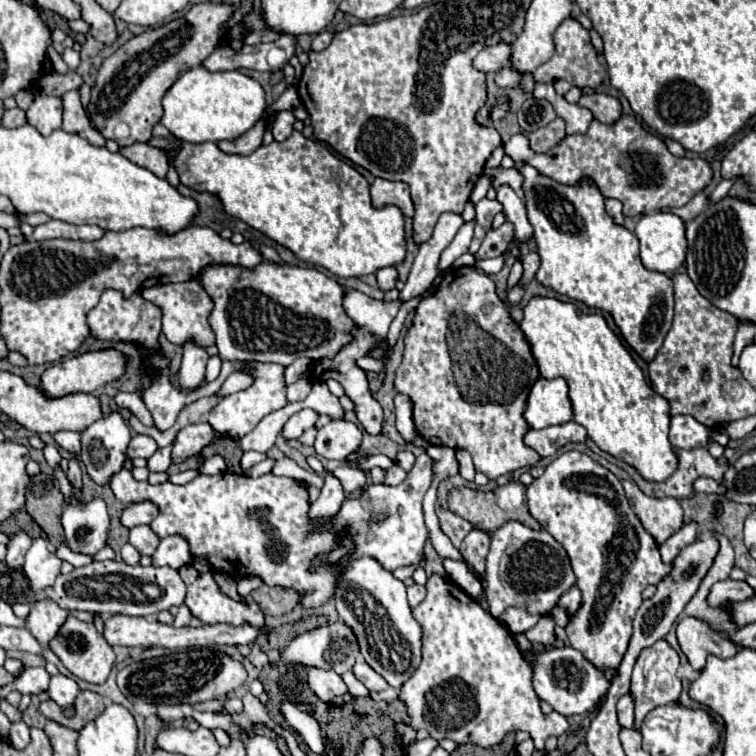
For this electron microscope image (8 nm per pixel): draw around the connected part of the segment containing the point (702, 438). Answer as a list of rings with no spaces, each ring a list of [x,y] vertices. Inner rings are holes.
[[[674,415],[670,419],[670,443],[676,449],[694,449],[698,445],[706,445],[708,435],[714,435],[714,441],[718,441],[722,447],[726,447],[730,441],[728,435],[704,427],[692,415]]]

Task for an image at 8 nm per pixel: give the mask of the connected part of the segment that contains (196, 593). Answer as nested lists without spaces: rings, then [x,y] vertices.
[[[192,565],[182,567],[180,571],[182,581],[188,587],[186,593],[186,605],[192,611],[194,617],[198,617],[202,623],[230,623],[230,625],[240,625],[240,623],[250,623],[250,625],[264,625],[264,613],[256,603],[248,603],[248,601],[234,601],[228,595],[224,595],[220,591],[220,587],[216,585],[216,581],[212,579],[212,573],[198,573]]]

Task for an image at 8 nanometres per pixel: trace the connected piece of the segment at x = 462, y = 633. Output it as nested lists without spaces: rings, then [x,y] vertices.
[[[438,573],[430,575],[426,583],[426,599],[414,607],[412,613],[422,629],[422,663],[402,685],[398,697],[406,703],[414,729],[426,729],[434,739],[448,737],[456,743],[476,743],[480,747],[500,743],[508,731],[528,731],[536,749],[544,747],[548,735],[558,737],[568,731],[564,715],[544,715],[540,711],[540,699],[532,689],[532,667],[524,661],[510,631],[448,577],[440,577]]]

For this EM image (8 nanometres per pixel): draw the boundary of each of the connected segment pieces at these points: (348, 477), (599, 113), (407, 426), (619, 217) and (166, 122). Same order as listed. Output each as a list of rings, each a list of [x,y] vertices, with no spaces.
[[[340,465],[338,469],[332,471],[332,475],[336,475],[336,479],[340,479],[340,483],[342,483],[342,487],[344,487],[346,493],[350,493],[356,487],[362,487],[366,483],[364,473],[358,471],[358,469],[350,469],[348,465]]]
[[[592,93],[592,95],[582,95],[578,101],[582,107],[590,109],[594,119],[602,123],[614,123],[622,115],[620,101],[616,97],[610,97],[606,93]]]
[[[396,393],[394,405],[396,405],[396,427],[404,435],[404,439],[412,443],[416,437],[416,427],[412,423],[412,399],[408,399],[408,395]]]
[[[606,199],[606,211],[616,225],[624,225],[624,215],[622,215],[622,203],[620,201]]]
[[[204,65],[182,71],[162,99],[164,115],[160,123],[178,139],[188,143],[208,143],[236,139],[246,133],[264,113],[264,89],[240,71],[210,73]]]

